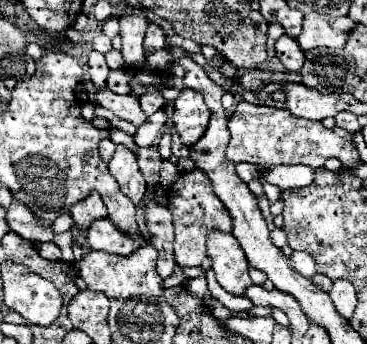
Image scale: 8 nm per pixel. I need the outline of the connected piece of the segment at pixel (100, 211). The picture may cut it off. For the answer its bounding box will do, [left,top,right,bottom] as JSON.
[70,194,108,230]

